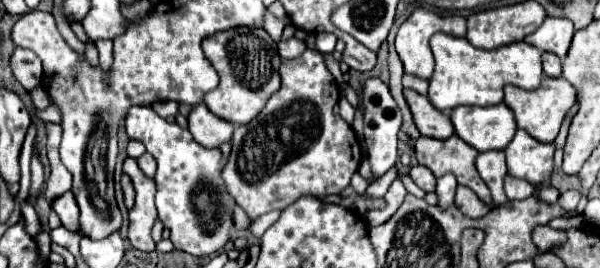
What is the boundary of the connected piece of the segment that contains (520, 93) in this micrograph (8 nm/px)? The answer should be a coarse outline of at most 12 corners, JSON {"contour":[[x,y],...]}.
{"contour":[[543,78],[537,90],[507,86],[517,128],[553,142],[575,88]]}

